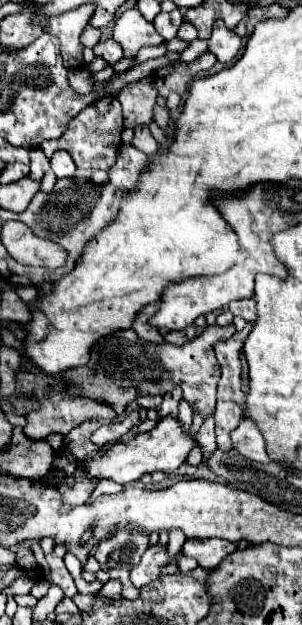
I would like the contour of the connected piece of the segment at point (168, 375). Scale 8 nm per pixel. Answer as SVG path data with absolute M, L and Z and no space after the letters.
M213 325L207 327L199 337L195 337L187 345L169 345L169 343L151 343L137 337L133 329L117 331L99 339L99 343L91 351L91 359L85 367L77 367L63 377L73 381L71 393L83 393L93 399L107 401L119 415L127 409L137 395L143 395L143 387L153 385L153 393L165 395L173 391L177 385L183 389L183 399L193 407L193 413L199 413L203 419L213 415L215 409L215 389L221 375L221 367L213 353L213 343L229 339L235 333L233 325Z

